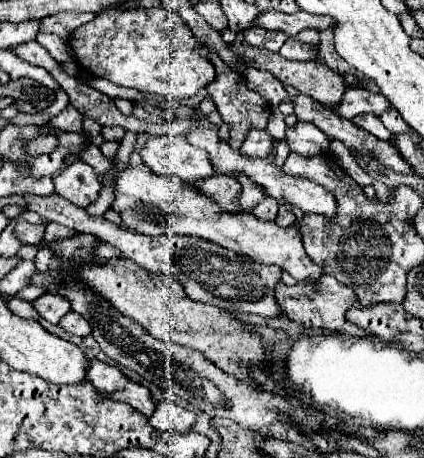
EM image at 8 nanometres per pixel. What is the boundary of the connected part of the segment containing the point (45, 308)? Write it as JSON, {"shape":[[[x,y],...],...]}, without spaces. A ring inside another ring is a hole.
{"shape":[[[45,292],[37,300],[33,300],[33,308],[39,312],[41,318],[45,318],[51,324],[57,324],[61,316],[65,316],[71,310],[67,304],[67,298],[53,292]]]}

